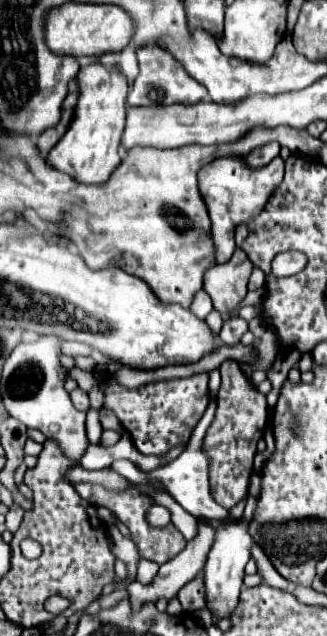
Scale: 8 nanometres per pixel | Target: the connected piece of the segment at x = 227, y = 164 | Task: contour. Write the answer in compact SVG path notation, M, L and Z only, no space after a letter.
M237 155L215 159L213 163L205 165L199 171L199 191L207 205L211 223L213 223L211 235L213 235L213 241L217 247L217 263L227 263L231 259L231 255L237 249L235 247L235 227L241 223L247 223L249 219L255 219L259 215L261 207L265 207L265 203L269 201L269 195L273 195L273 191L277 189L277 183L281 183L283 173L285 173L285 165L283 165L281 157L273 159L265 167L253 169Z

